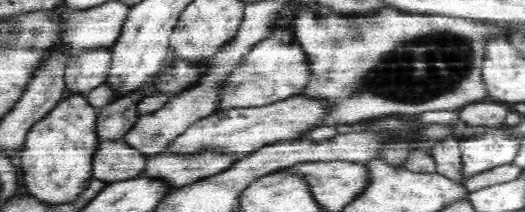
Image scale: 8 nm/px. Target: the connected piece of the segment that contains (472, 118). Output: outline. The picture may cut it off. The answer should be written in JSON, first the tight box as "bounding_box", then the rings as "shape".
{"bounding_box":[457,101,509,126],"shape":[[[480,101],[461,108],[457,116],[466,126],[497,126],[504,124],[509,110],[509,105],[498,101]]]}

